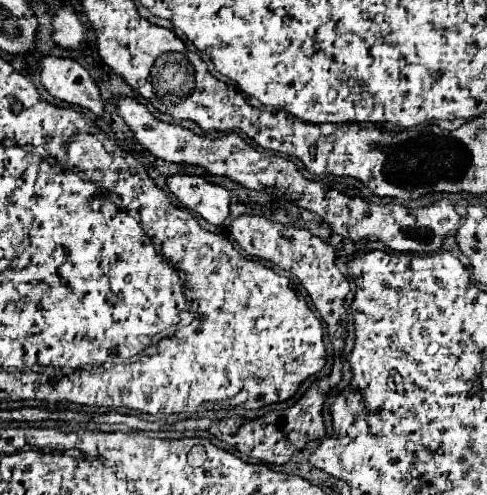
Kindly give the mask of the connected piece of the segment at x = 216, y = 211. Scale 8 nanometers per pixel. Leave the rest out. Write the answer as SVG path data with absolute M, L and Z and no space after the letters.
M196 175L168 177L168 189L184 207L196 211L212 225L224 225L230 215L230 193Z

